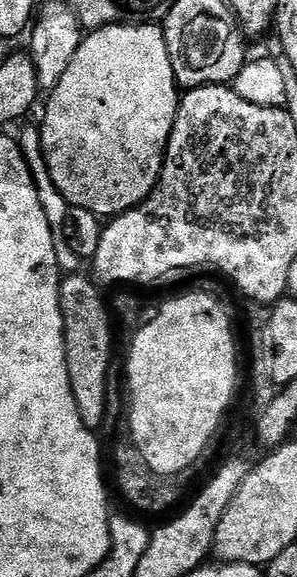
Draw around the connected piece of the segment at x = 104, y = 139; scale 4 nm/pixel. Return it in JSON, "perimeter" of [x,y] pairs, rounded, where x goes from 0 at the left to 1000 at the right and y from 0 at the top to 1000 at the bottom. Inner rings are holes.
{"perimeter":[[[407,42],[306,54],[158,170],[148,218],[131,220],[148,276],[195,333],[209,333],[232,357],[387,374],[505,340],[552,289],[552,258],[566,255],[599,182],[586,118],[572,118],[552,54],[535,43]]]}

